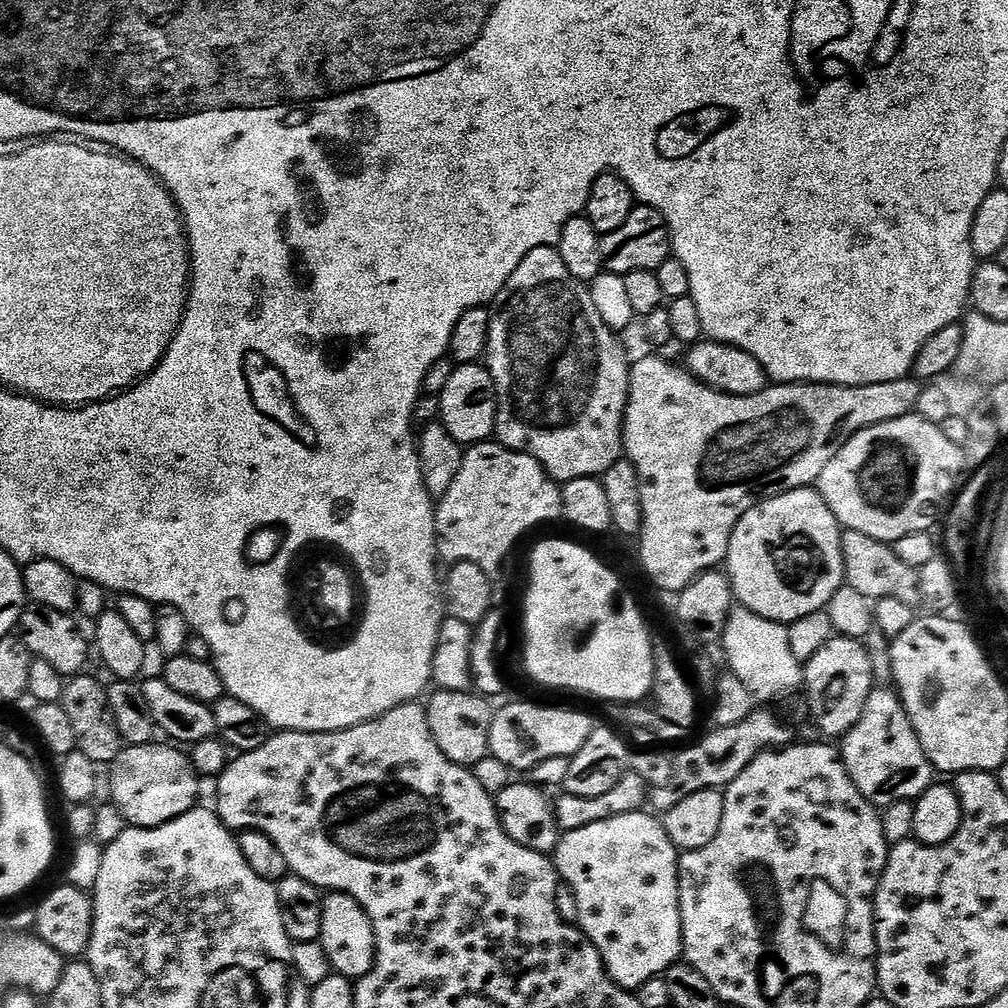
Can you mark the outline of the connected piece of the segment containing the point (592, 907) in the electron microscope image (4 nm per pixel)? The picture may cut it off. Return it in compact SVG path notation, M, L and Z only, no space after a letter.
M641 810L615 816L582 830L564 832L554 853L559 879L572 889L578 902L578 927L604 959L608 977L620 988L639 990L646 982L663 977L671 964L681 959L684 930L680 909L681 853L663 823Z

